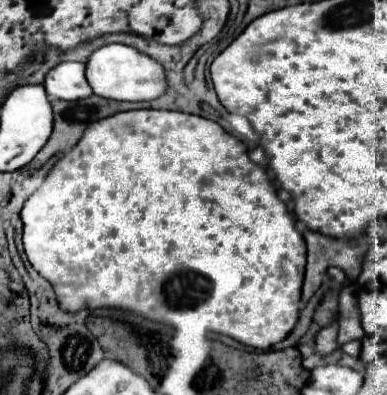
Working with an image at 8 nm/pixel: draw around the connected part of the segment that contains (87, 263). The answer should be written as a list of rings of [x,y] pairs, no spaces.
[[[139,109],[115,113],[107,119],[95,121],[85,129],[81,141],[68,151],[65,149],[51,171],[47,171],[43,185],[25,201],[21,219],[23,219],[23,245],[33,269],[45,277],[57,295],[57,303],[65,313],[77,311],[93,311],[93,309],[121,309],[135,315],[141,315],[149,321],[157,321],[161,325],[179,329],[183,325],[183,309],[185,313],[199,307],[199,315],[203,317],[203,327],[211,331],[211,325],[217,333],[229,335],[235,341],[255,347],[269,349],[289,337],[299,321],[299,301],[301,301],[301,285],[305,277],[305,239],[295,229],[293,219],[285,207],[285,203],[277,197],[275,189],[267,179],[267,171],[255,165],[247,157],[247,147],[227,133],[217,121],[189,115],[181,111],[157,111],[157,109]]]

